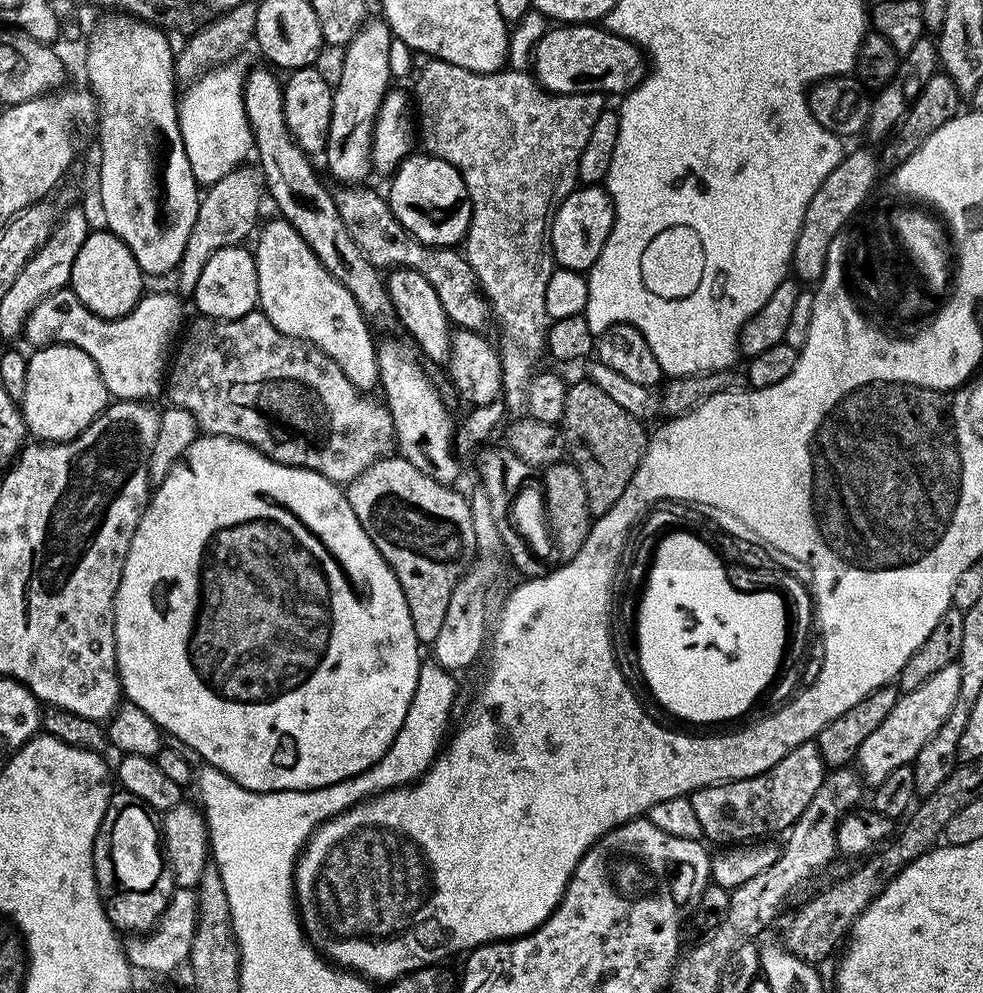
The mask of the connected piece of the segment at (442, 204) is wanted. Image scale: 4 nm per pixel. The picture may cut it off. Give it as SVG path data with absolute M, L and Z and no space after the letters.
M409 154L395 172L386 199L394 218L416 240L434 248L459 245L468 232L472 217L472 203L462 182L462 174L450 162L427 154Z

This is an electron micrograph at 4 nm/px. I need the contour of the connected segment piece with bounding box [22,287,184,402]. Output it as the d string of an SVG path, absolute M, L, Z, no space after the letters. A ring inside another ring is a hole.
M71 287L59 288L56 292L46 294L46 298L42 298L42 302L38 302L38 306L34 306L34 310L24 322L22 336L23 339L28 339L33 344L31 347L36 350L48 348L52 344L73 344L95 362L102 382L108 387L109 397L116 400L152 402L155 401L154 398L159 392L161 395L162 389L165 387L166 356L164 360L164 351L167 350L168 343L171 342L172 335L175 334L176 327L180 324L180 315L184 312L183 306L180 305L181 297L172 292L171 294L156 292L153 296L141 295L140 301L124 316L119 316L116 320L107 320L91 312L72 293Z

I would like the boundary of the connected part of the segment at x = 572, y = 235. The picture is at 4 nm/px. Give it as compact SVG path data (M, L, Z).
M580 186L558 206L552 220L552 258L561 268L587 273L595 264L610 230L614 226L614 206L607 191L600 186Z

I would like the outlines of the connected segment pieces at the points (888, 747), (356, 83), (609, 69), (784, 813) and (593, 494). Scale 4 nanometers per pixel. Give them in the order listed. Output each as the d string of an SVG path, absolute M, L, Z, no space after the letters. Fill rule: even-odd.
M959 663L943 666L933 677L922 682L916 690L897 695L894 710L878 725L858 746L854 764L858 775L865 785L875 786L886 782L887 776L898 770L898 766L906 766L915 760L918 750L938 734L938 729L946 718L950 718L950 710L954 710L954 702L958 702L958 690L962 686L962 674Z
M383 18L365 19L354 38L343 49L344 61L340 64L340 77L334 80L332 89L333 112L328 130L326 157L328 168L336 182L356 186L373 171L372 131L376 125L376 115L380 103L390 91L388 84L393 75L393 41L390 26Z
M596 24L559 25L547 29L533 49L532 62L537 84L560 96L599 92L620 98L639 86L646 75L646 56L642 49Z
M814 742L799 744L790 754L786 754L770 770L757 776L730 780L726 784L711 784L693 792L690 799L694 806L694 814L698 817L698 826L702 826L705 841L713 840L716 846L735 846L741 842L752 842L757 838L768 838L771 832L787 833L792 823L810 806L810 798L818 794L818 786L822 786L826 775L824 759Z
M590 381L568 385L562 431L571 463L582 474L582 482L586 482L586 498L593 517L606 514L622 498L622 490L630 486L630 478L634 478L648 449L650 436L644 428L639 418L627 413Z

